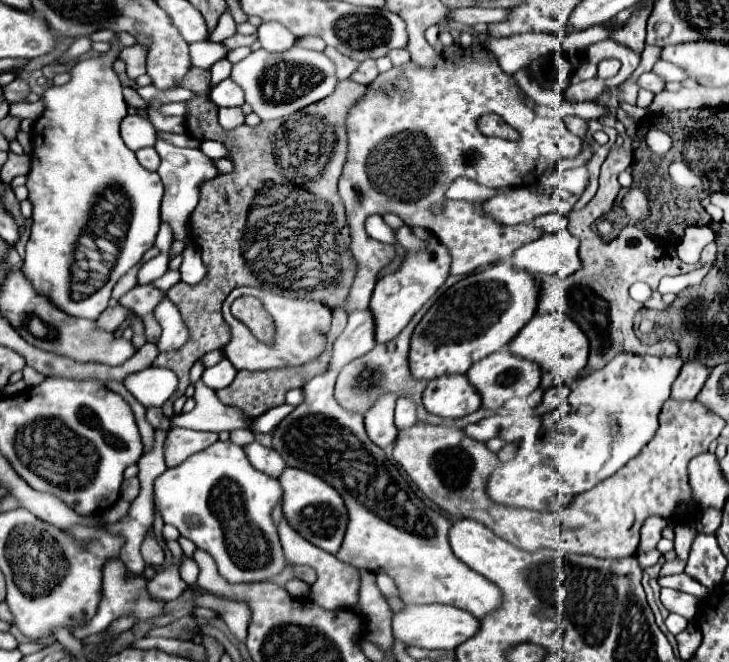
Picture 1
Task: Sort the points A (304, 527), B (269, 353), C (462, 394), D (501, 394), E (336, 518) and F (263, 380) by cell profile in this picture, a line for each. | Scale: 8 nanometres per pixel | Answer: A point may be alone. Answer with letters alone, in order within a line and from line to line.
A E
B
C
D
F

